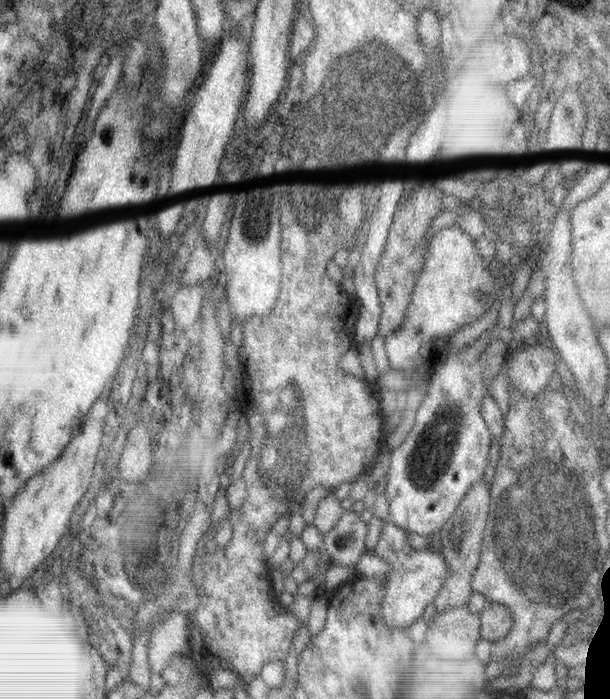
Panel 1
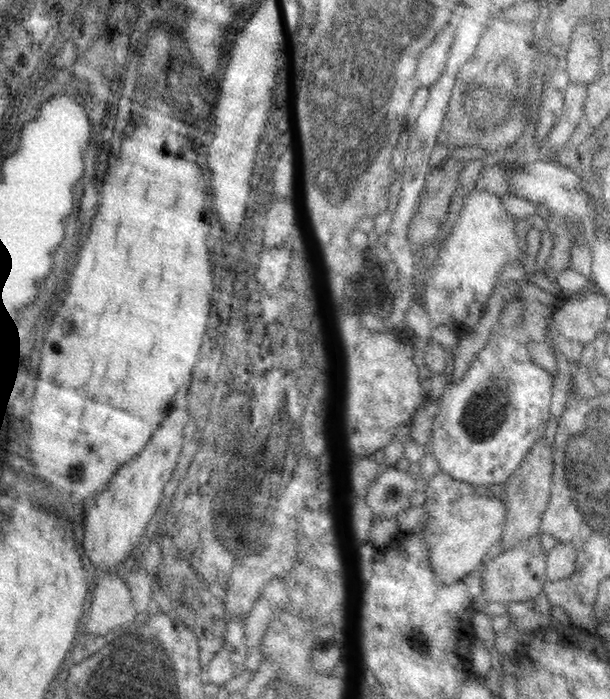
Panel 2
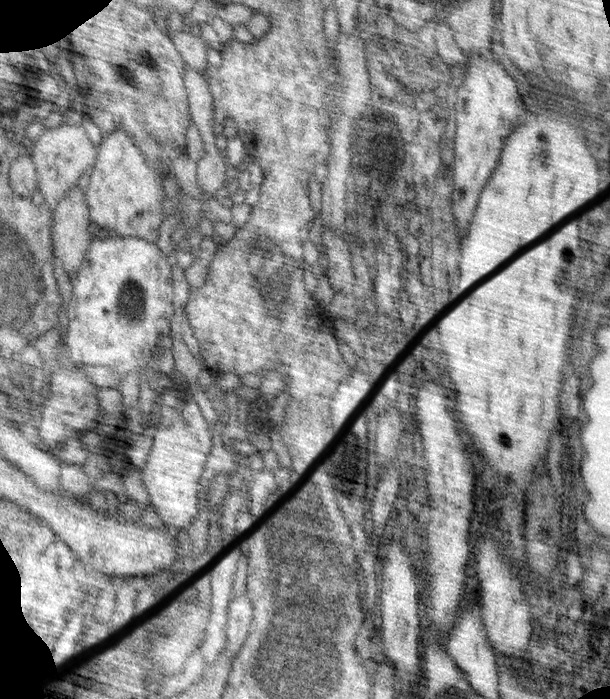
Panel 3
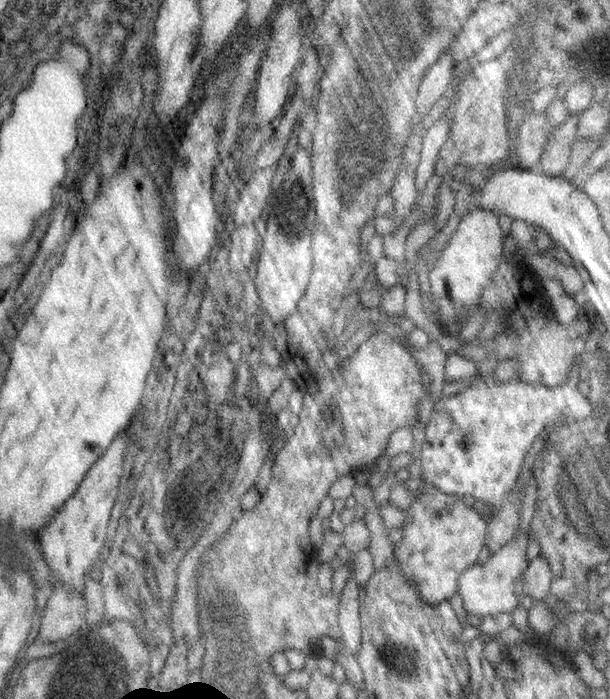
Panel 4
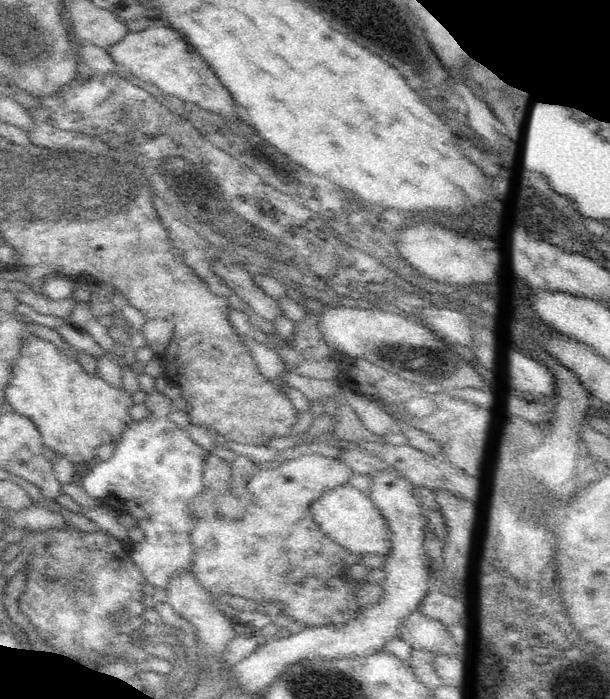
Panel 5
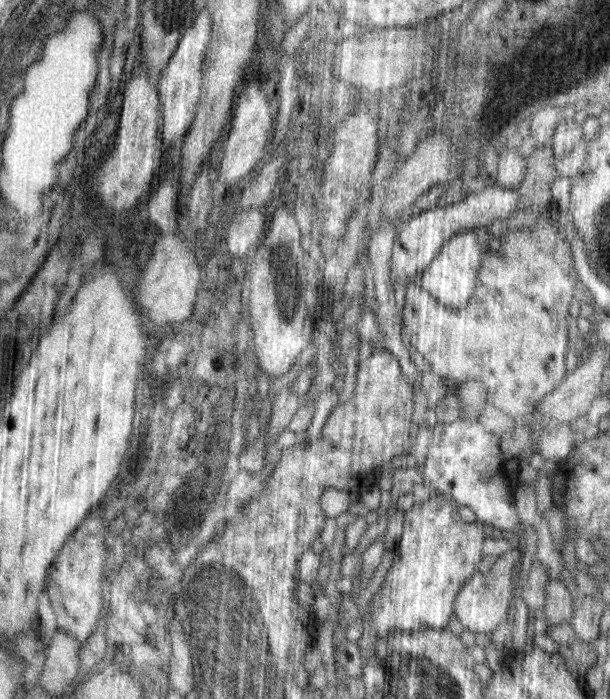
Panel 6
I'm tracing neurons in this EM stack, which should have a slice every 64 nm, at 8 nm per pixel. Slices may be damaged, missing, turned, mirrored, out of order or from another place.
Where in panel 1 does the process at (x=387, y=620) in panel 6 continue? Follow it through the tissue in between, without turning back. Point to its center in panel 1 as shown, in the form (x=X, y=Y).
(x=413, y=577)

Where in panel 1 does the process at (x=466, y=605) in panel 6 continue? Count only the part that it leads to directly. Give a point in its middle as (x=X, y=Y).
(x=452, y=635)

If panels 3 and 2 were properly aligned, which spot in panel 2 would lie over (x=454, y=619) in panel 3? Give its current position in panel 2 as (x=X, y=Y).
(x=249, y=24)

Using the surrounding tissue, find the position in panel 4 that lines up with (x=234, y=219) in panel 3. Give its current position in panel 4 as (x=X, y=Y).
(x=349, y=484)

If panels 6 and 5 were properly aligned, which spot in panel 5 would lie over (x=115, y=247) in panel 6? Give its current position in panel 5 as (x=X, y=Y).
(x=484, y=204)

